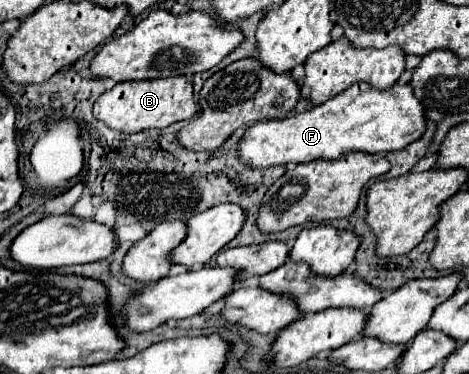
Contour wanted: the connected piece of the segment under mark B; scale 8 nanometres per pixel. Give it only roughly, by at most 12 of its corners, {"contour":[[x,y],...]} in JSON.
{"contour":[[188,77],[124,81],[94,103],[114,131],[196,115]]}

